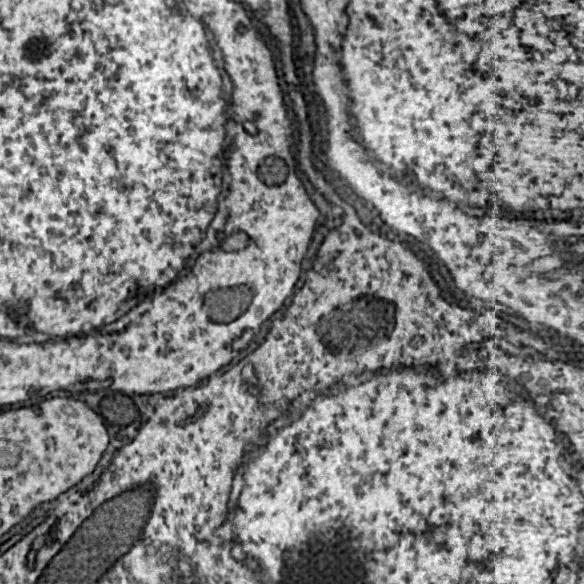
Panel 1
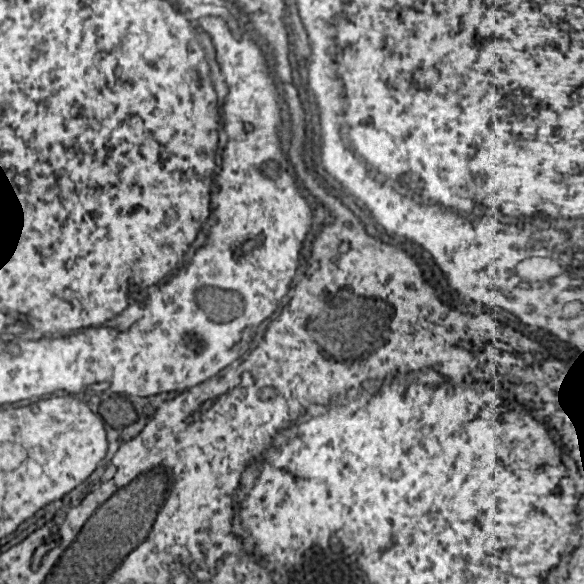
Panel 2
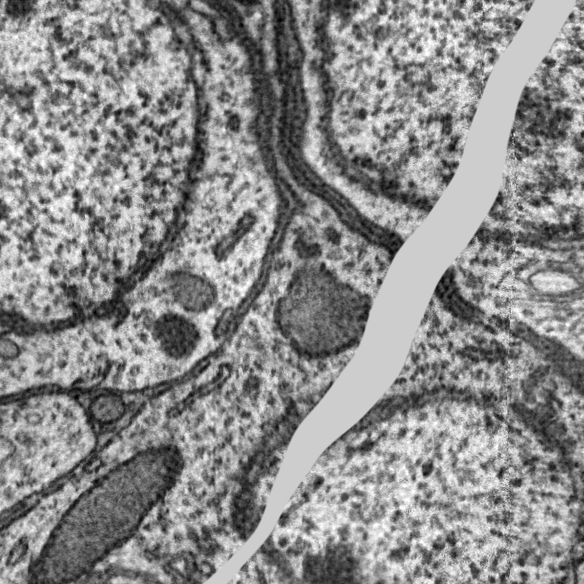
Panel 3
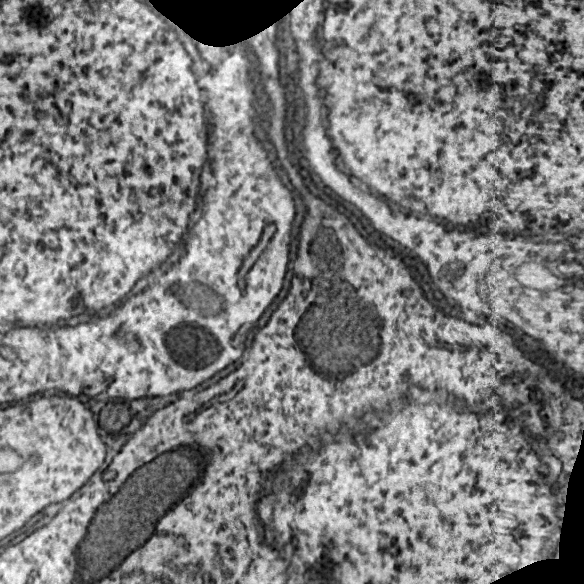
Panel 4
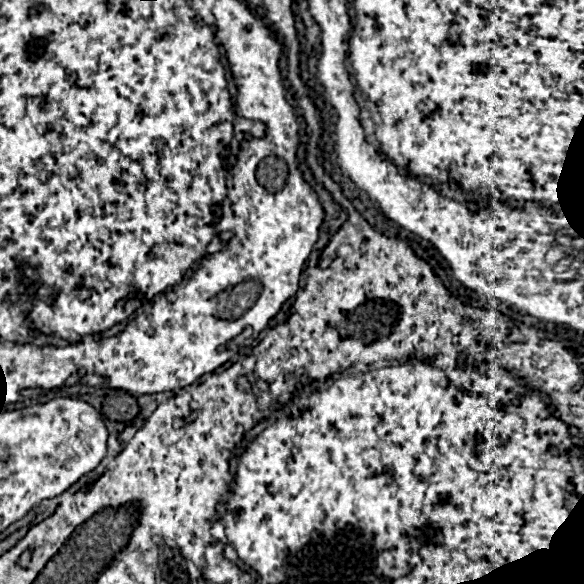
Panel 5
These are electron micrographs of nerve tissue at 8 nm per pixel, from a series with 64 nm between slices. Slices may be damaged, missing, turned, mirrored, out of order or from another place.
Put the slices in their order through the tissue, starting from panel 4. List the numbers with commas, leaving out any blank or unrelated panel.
4, 3, 2, 1, 5

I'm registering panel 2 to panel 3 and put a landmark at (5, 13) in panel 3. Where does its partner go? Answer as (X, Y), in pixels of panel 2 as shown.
(23, 23)

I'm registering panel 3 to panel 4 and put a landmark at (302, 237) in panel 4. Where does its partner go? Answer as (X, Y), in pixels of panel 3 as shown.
(281, 225)

